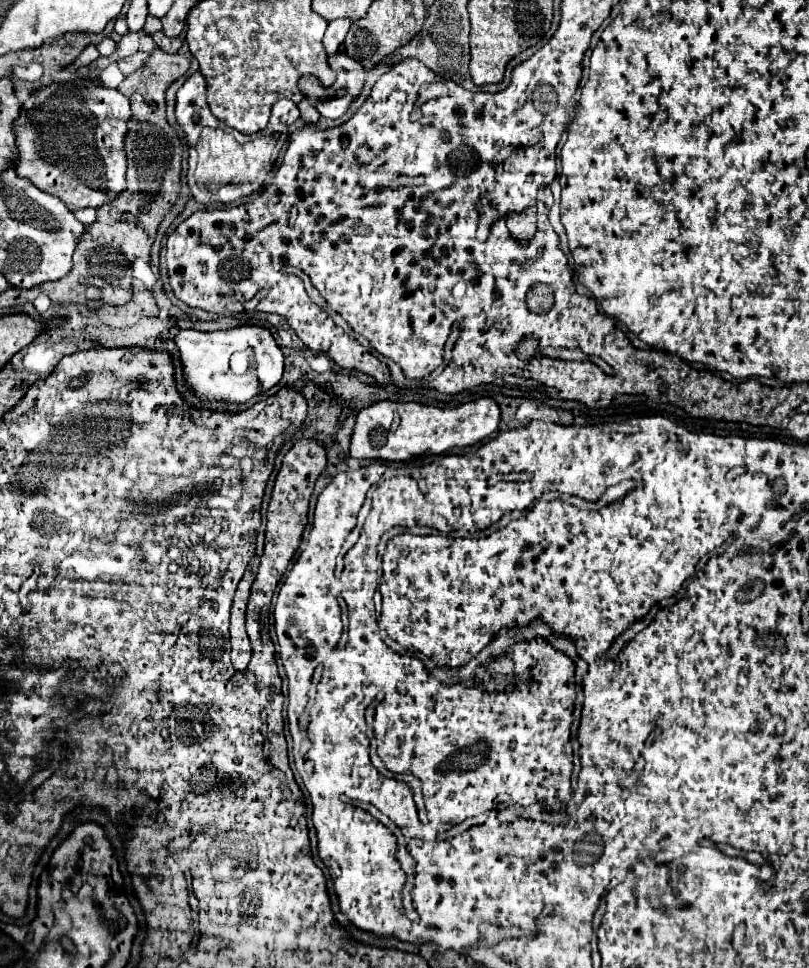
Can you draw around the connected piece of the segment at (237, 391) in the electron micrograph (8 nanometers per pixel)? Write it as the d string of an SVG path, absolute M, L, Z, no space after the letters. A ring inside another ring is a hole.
M244 325L228 331L214 331L214 333L202 333L192 329L182 329L176 333L174 343L180 349L180 361L184 365L186 381L196 391L196 395L204 401L212 399L224 399L232 403L246 403L254 395L268 391L282 379L284 371L284 357L280 347L276 345L272 333L264 327L256 325ZM252 349L258 357L258 375L236 375L230 369L230 357L236 351Z

